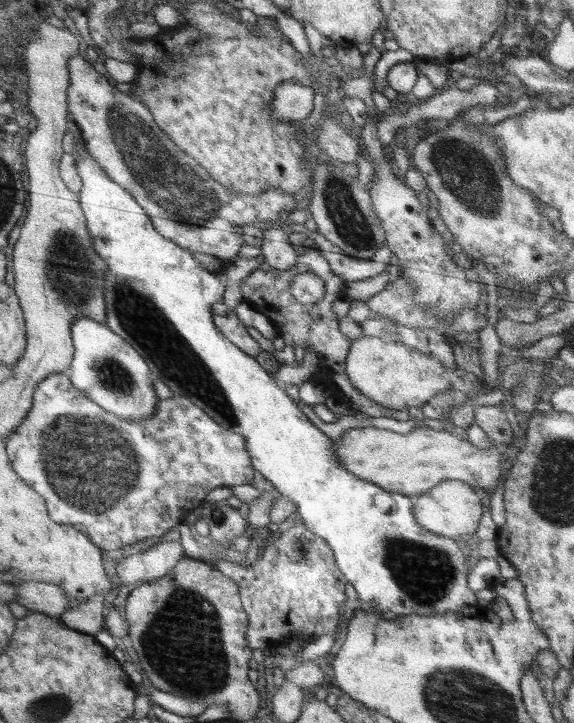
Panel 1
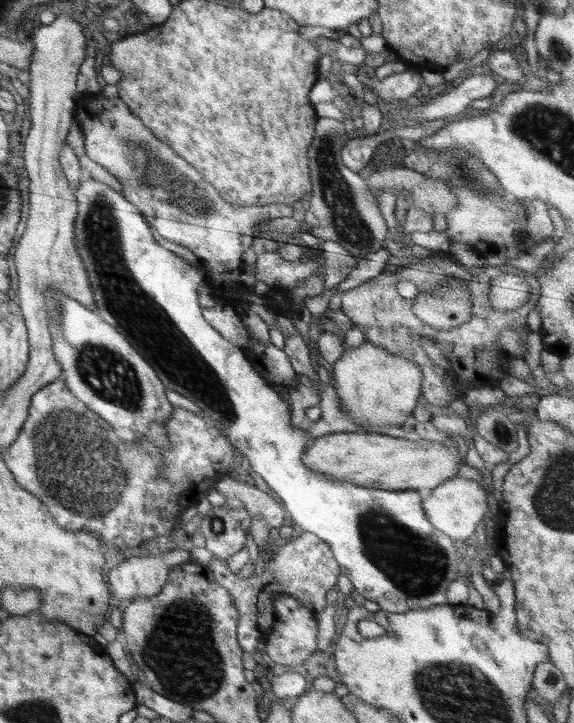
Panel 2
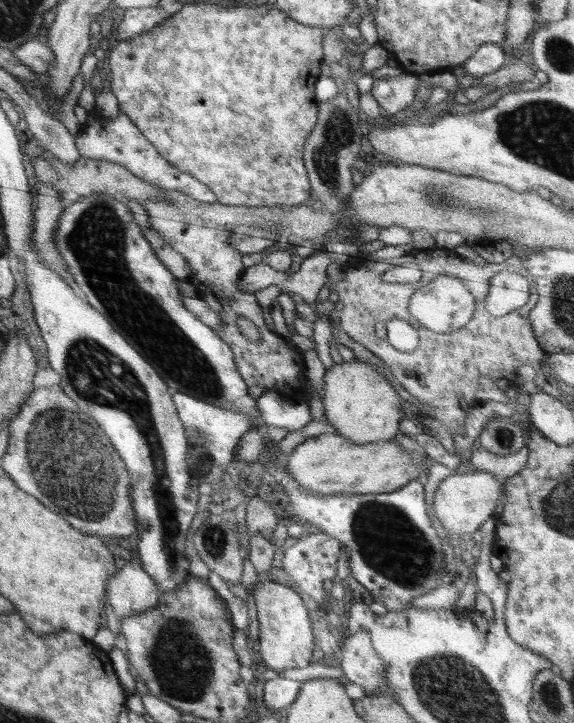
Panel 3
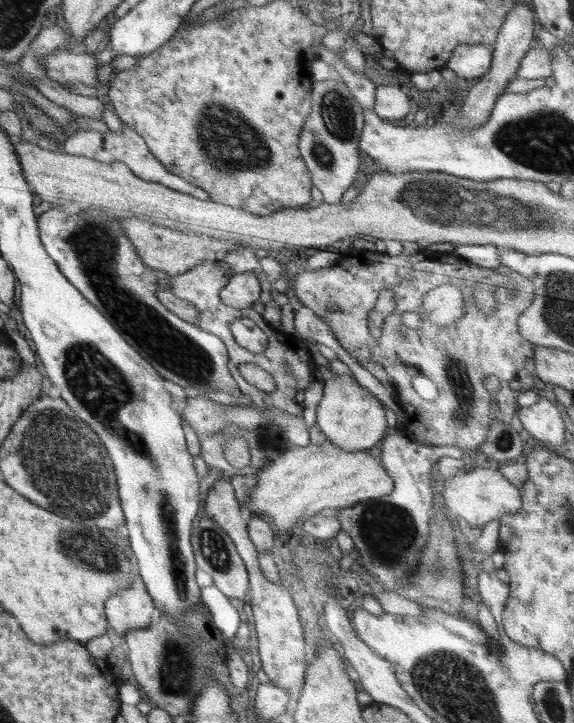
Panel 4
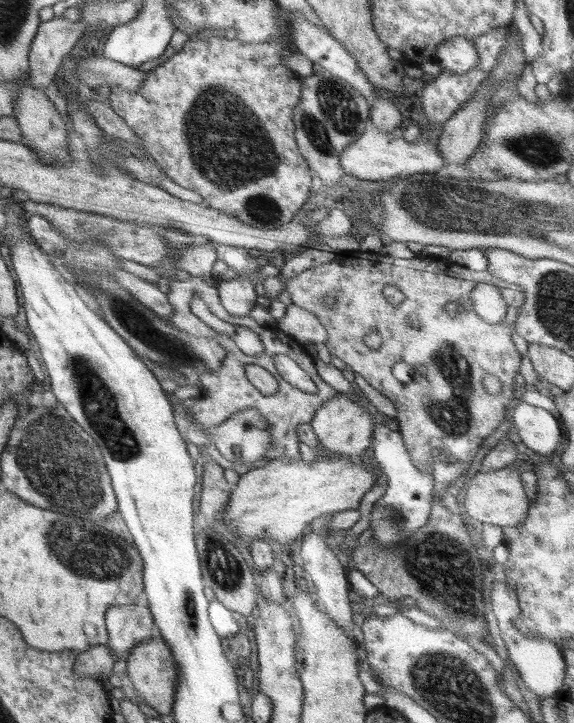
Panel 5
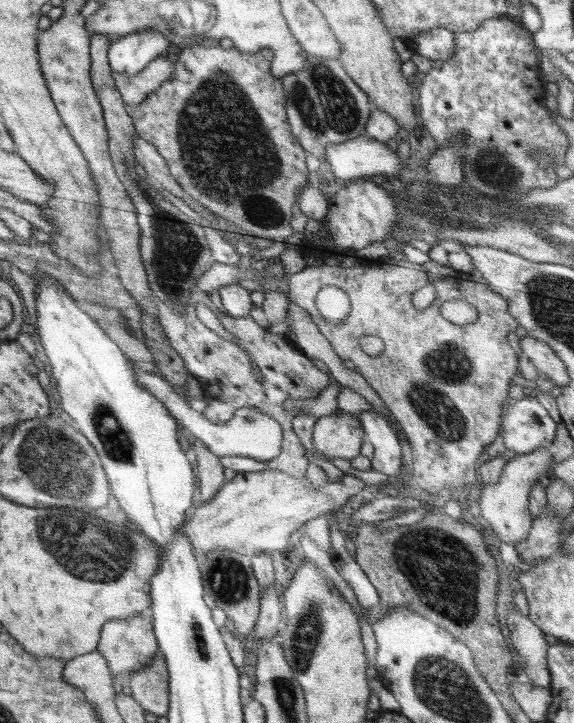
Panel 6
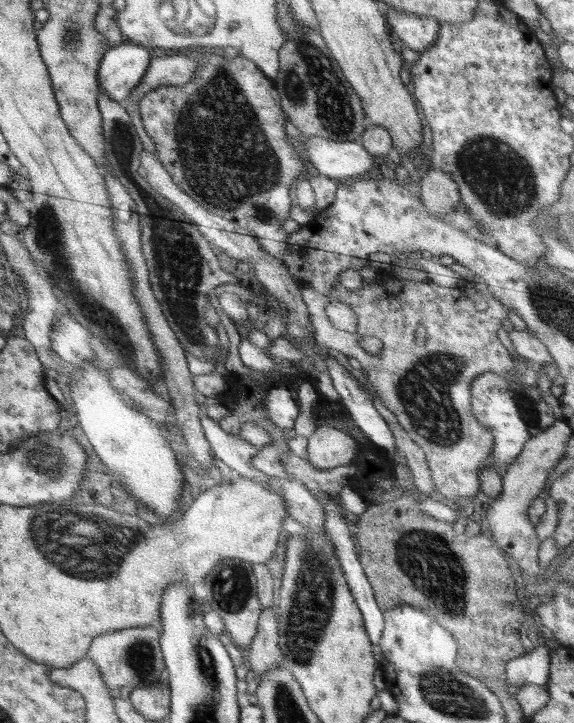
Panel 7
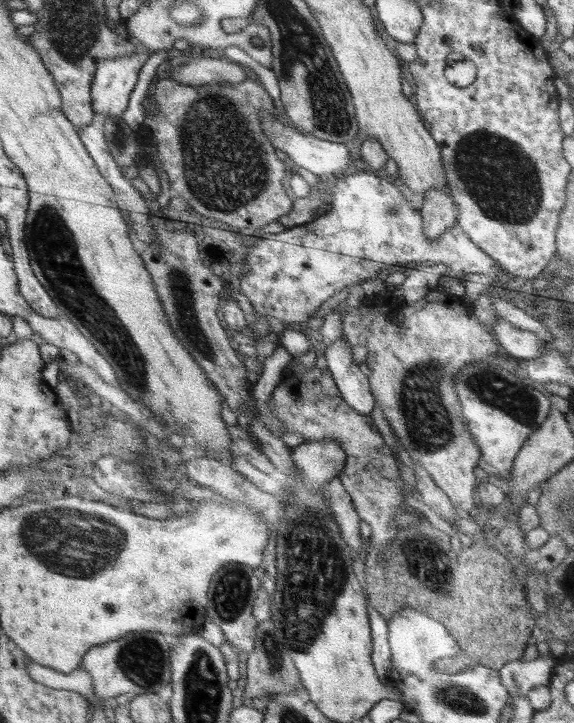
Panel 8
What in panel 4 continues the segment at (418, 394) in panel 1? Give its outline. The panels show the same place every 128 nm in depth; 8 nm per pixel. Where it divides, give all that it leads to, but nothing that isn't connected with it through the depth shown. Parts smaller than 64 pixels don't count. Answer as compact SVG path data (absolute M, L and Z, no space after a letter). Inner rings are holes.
M334 376L330 380L323 380L323 383L323 395L316 410L315 424L329 442L350 452L369 450L388 434L389 427L382 402L354 381L352 376Z

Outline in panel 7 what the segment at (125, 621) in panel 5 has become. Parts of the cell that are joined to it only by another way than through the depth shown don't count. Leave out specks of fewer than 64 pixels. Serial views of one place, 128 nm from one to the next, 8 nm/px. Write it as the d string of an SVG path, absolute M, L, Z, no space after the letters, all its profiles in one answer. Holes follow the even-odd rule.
M135 627L115 630L97 636L90 645L87 657L95 662L101 672L102 680L110 688L142 688L152 686L160 681L160 676L166 670L161 646L159 643L161 632L158 627Z

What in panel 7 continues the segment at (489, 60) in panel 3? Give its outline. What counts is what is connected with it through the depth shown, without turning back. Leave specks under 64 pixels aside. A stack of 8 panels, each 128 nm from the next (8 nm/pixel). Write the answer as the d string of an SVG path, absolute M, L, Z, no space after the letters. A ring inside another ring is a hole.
M386 7L385 19L396 42L415 51L426 50L435 41L439 31L440 21L435 18L414 16L392 8Z

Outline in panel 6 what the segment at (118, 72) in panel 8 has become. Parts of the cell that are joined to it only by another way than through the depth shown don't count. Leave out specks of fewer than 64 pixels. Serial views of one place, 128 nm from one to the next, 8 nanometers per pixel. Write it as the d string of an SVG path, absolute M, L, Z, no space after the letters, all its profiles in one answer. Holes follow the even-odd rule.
M151 28L115 37L107 52L109 67L113 72L134 76L152 59L166 54L168 46L167 38Z

